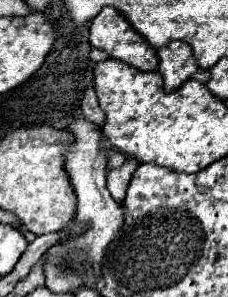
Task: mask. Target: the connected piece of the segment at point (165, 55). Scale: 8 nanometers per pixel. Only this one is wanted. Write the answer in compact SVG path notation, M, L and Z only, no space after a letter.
M174 40L168 46L158 48L158 58L158 72L164 78L164 92L178 90L198 70L190 44L182 40Z

